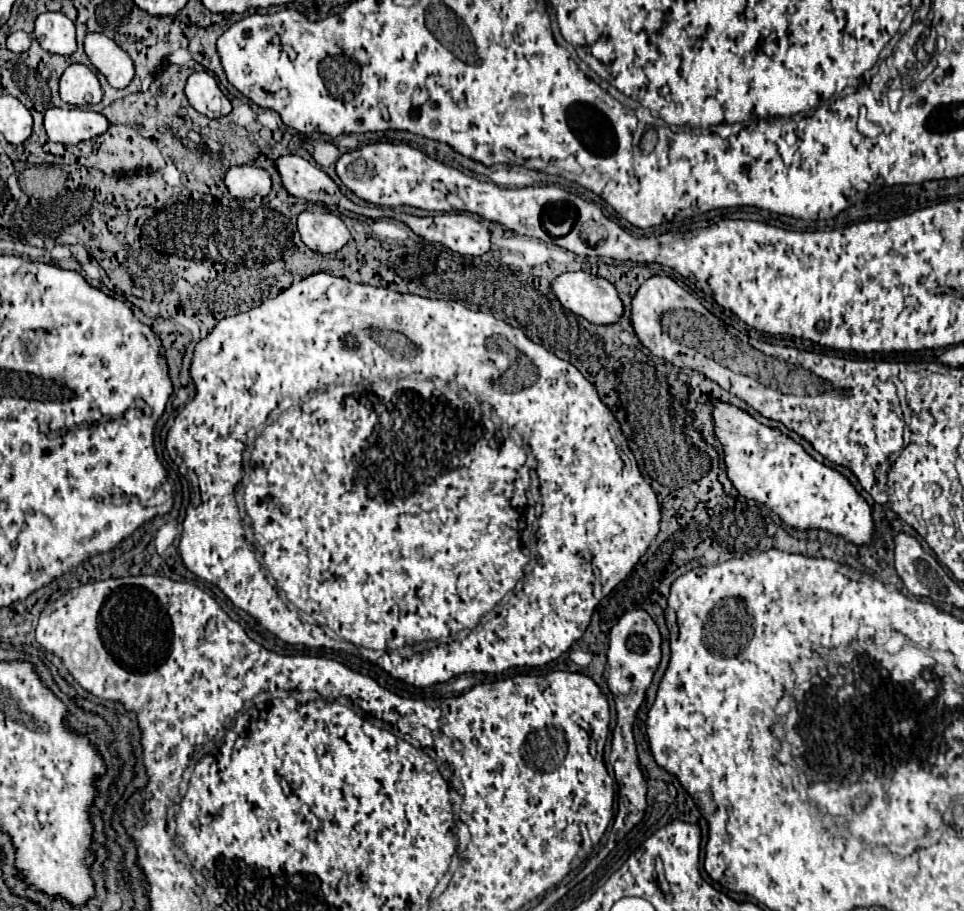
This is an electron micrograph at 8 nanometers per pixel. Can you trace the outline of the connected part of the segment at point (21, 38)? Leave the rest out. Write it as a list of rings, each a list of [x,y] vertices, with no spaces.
[[[24,30],[12,32],[12,34],[8,36],[8,42],[6,42],[8,50],[12,50],[12,52],[26,52],[26,50],[30,48],[30,44],[32,44],[32,38],[30,38],[30,34],[26,34]]]

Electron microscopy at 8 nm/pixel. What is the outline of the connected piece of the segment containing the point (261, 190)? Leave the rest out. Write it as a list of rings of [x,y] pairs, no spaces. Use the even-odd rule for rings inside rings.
[[[234,166],[228,170],[224,182],[226,182],[228,192],[240,200],[266,196],[272,188],[270,174],[256,166]]]

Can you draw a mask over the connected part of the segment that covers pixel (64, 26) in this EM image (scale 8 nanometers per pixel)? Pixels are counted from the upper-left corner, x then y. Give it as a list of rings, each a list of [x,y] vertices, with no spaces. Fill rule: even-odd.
[[[44,12],[36,18],[34,34],[40,46],[52,54],[72,56],[76,52],[76,26],[60,12]]]

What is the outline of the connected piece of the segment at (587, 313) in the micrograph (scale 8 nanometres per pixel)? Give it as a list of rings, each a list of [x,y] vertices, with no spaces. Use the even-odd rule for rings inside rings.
[[[568,272],[568,274],[560,274],[554,282],[552,282],[552,290],[556,294],[556,298],[564,304],[564,308],[572,310],[574,314],[586,318],[592,324],[618,324],[624,312],[624,302],[620,300],[616,288],[594,274],[586,274],[586,272]]]

